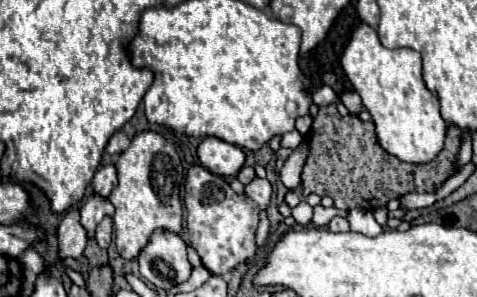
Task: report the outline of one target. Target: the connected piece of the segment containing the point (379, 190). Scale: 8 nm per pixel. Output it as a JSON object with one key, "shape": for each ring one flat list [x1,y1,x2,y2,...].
{"shape":[[336,104,320,106,314,116,310,136,306,136,308,158,302,168,304,196,316,192,318,196,330,196,334,208,364,208,376,210,388,204,392,198,400,198,410,192,436,192,456,172,456,160,460,150,460,128,448,124,446,144,442,152,426,164,408,164,390,156,378,144,374,122,362,122,358,116,340,116]]}

